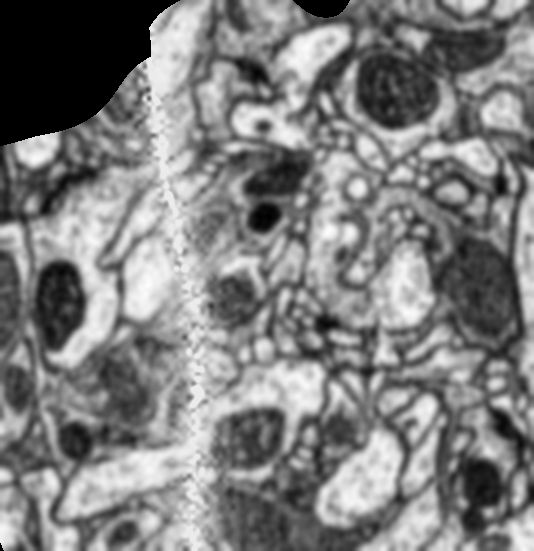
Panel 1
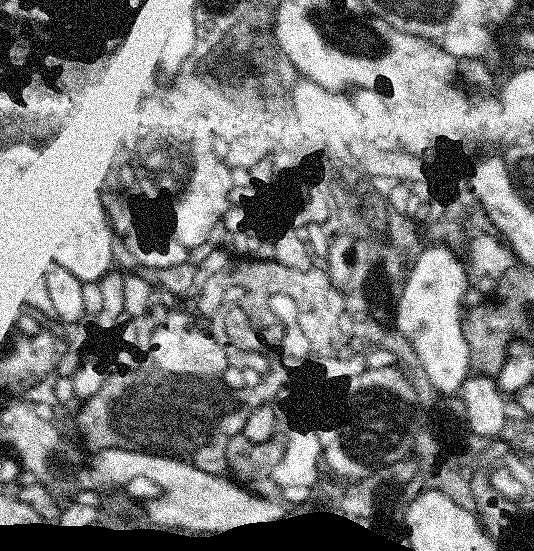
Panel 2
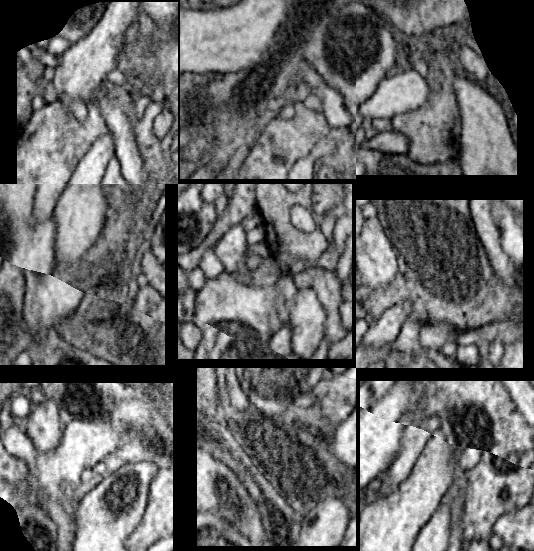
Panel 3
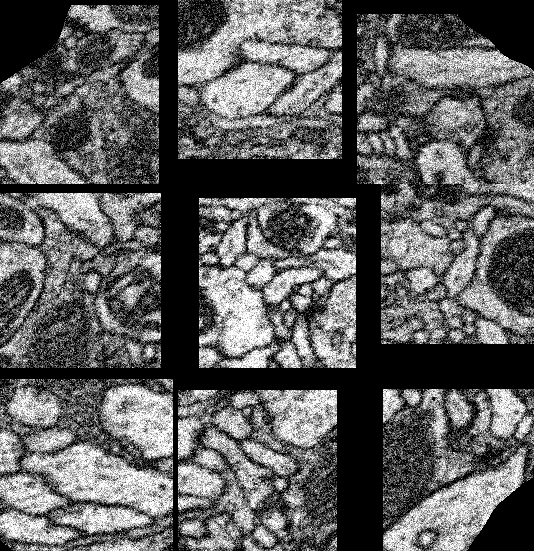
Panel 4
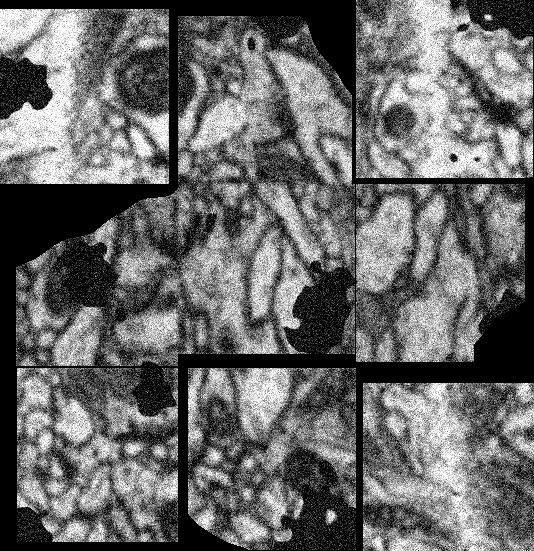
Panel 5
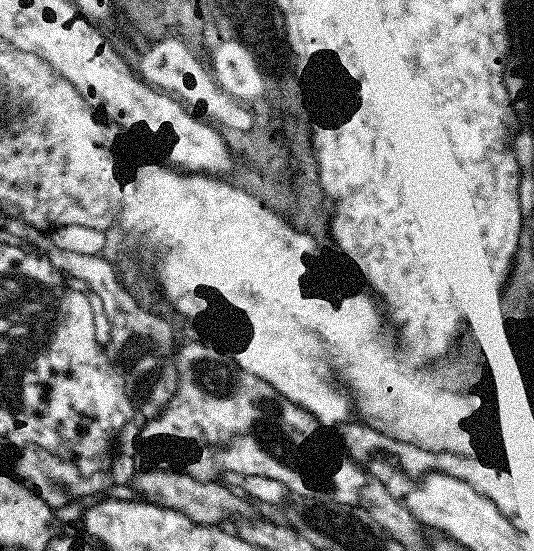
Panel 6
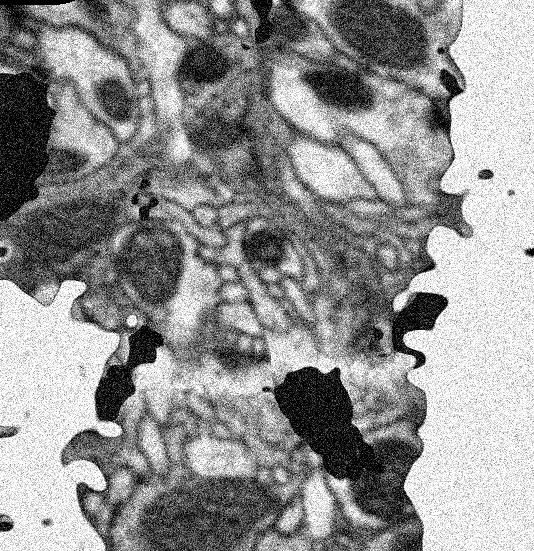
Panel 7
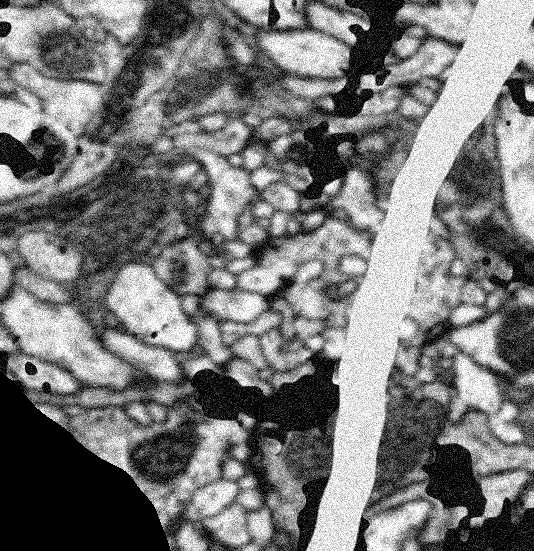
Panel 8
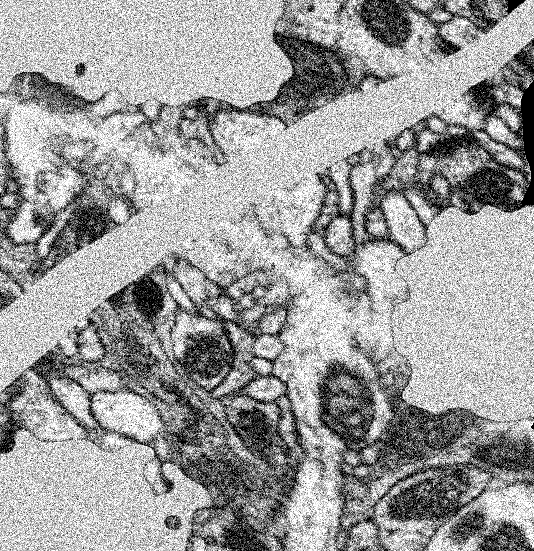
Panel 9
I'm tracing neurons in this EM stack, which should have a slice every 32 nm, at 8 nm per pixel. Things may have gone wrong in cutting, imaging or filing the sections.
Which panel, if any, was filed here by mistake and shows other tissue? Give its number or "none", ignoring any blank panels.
6

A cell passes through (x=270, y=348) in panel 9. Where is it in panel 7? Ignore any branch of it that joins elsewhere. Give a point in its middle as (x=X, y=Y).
(x=233, y=293)

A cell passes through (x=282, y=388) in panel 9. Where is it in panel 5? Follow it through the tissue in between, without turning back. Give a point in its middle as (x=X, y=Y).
(x=388, y=164)

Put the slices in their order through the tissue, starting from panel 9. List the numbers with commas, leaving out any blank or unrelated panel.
9, 1, 4, 2, 7, 3, 5, 8

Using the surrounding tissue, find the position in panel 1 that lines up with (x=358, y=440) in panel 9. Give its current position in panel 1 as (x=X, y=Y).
(x=222, y=461)

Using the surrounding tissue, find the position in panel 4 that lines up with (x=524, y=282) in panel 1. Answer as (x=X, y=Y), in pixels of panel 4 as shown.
(x=415, y=516)

